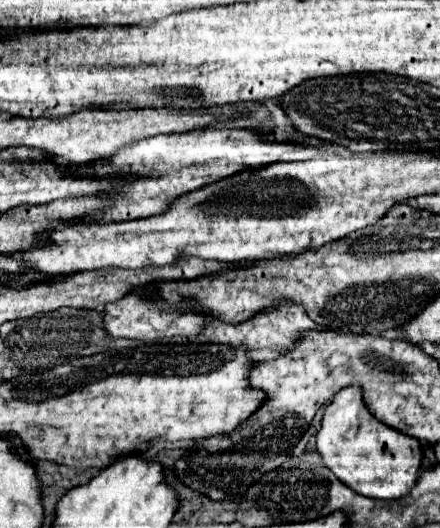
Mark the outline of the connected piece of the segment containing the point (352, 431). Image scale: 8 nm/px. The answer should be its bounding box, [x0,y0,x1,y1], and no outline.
[317,385,423,499]

